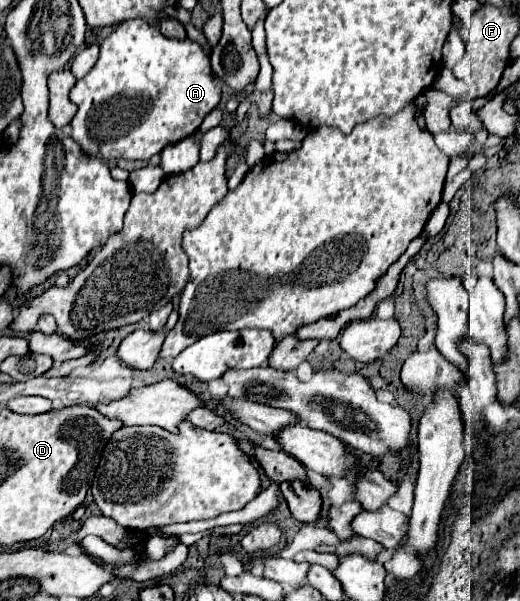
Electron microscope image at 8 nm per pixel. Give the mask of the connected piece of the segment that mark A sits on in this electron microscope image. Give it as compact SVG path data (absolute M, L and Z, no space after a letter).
M141 19L125 21L113 29L113 33L101 43L101 53L93 69L75 83L71 89L71 101L77 103L79 111L71 121L73 139L91 157L105 157L109 161L117 159L151 159L161 153L167 145L177 143L193 135L203 117L217 107L221 99L221 81L211 77L209 57L203 49L185 39L173 41L161 35L157 27Z

